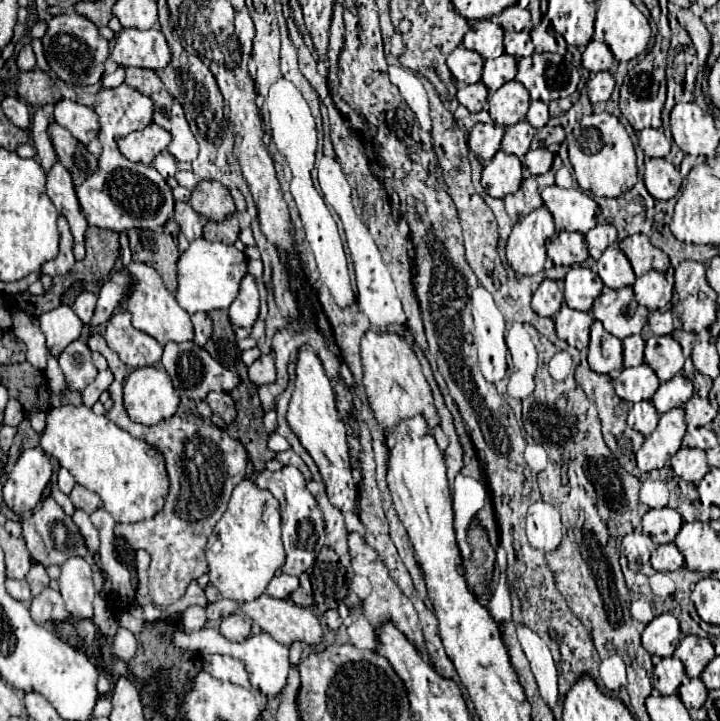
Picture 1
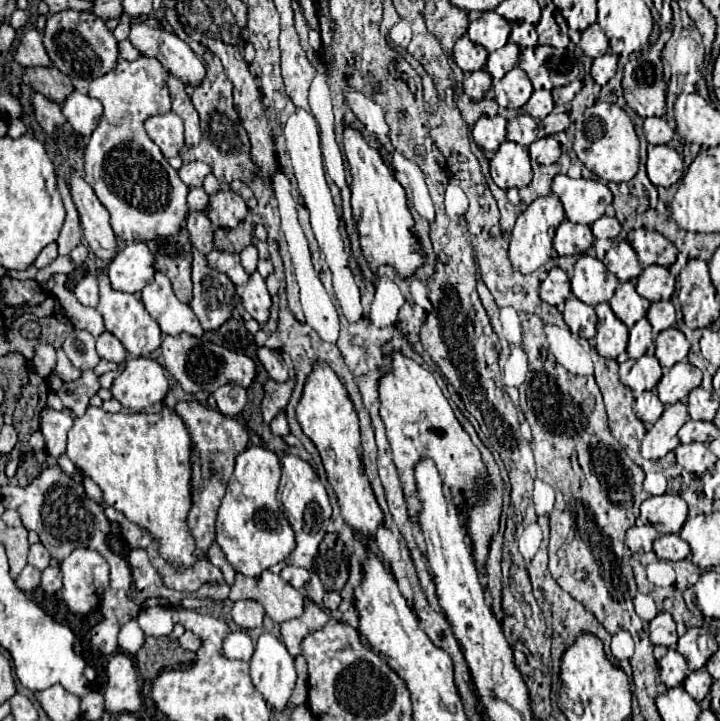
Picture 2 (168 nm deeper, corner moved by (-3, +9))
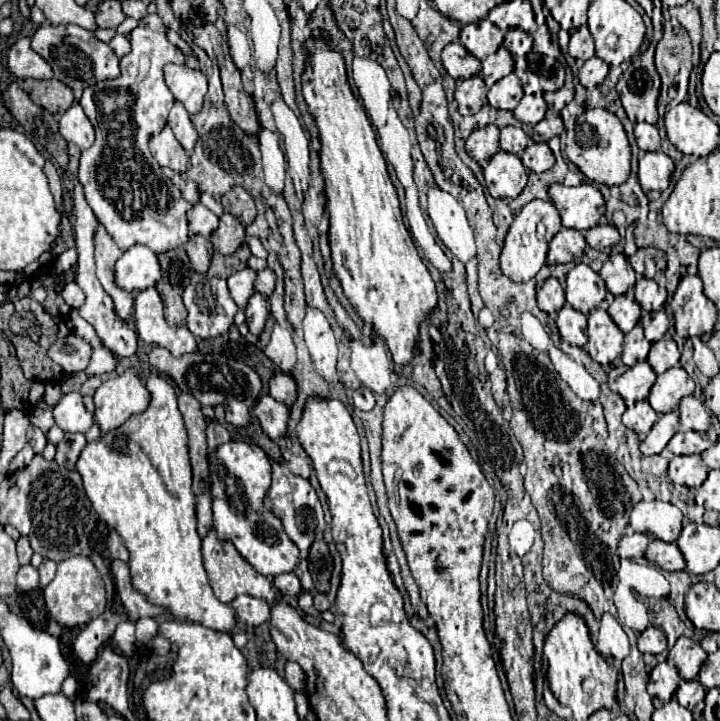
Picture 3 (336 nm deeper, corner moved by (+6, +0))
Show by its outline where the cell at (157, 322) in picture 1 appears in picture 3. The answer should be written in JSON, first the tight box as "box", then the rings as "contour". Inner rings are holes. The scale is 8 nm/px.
{"box":[135,287,197,357],"contour":[[[155,287],[141,291],[135,297],[135,325],[145,343],[169,349],[175,357],[197,351],[197,341],[183,325],[169,325],[163,317],[163,303]]]}

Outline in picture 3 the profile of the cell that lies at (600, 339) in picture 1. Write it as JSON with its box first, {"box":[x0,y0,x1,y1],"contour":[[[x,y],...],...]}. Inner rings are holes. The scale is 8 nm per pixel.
{"box":[587,309,623,367],"contour":[[[595,309],[589,313],[589,327],[587,327],[587,353],[593,361],[607,367],[613,363],[615,357],[621,355],[623,333],[615,327],[613,319],[607,315],[605,309]]]}

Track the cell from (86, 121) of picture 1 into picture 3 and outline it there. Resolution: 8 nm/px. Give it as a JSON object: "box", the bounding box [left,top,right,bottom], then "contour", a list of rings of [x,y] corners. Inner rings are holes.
{"box":[59,103,95,149],"contour":[[[73,103],[59,119],[61,135],[67,143],[75,143],[79,149],[87,149],[95,141],[95,131],[79,103]]]}

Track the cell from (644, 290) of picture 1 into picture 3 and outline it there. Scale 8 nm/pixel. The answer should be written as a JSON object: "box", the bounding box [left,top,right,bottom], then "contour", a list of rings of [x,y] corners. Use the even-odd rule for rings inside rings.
{"box":[633,277,667,311],"contour":[[[641,277],[635,283],[633,295],[635,295],[635,301],[641,305],[641,309],[645,311],[658,311],[664,307],[667,300],[666,288],[647,277]]]}

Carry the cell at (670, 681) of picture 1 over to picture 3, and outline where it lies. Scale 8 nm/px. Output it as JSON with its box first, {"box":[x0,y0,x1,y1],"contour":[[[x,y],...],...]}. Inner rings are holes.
{"box":[647,661,681,701],"contour":[[[663,661],[663,663],[657,663],[649,675],[649,683],[647,683],[647,691],[651,697],[657,697],[661,701],[669,701],[681,681],[677,669],[669,663],[669,661]]]}

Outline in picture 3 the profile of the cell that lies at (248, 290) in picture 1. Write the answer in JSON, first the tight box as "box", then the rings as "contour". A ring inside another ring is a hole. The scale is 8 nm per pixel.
{"box":[245,293,269,335],"contour":[[[253,293],[247,301],[247,307],[245,307],[245,317],[247,317],[247,325],[249,325],[249,331],[253,335],[259,335],[263,331],[263,325],[265,325],[265,319],[269,315],[269,307],[267,307],[267,299],[261,295],[261,293]]]}

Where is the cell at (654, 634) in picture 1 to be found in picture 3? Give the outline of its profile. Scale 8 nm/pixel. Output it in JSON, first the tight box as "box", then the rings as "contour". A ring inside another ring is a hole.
{"box":[639,627,667,655],"contour":[[[647,627],[641,635],[639,635],[639,651],[641,653],[651,653],[657,655],[661,651],[667,649],[667,637],[663,635],[661,629],[657,627]]]}

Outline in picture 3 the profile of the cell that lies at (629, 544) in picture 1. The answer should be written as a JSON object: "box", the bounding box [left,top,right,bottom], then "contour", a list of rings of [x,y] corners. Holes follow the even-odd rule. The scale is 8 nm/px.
{"box":[617,533,649,559],"contour":[[[644,533],[625,535],[625,537],[619,541],[617,553],[621,558],[641,559],[641,557],[645,555],[648,544],[649,537]]]}

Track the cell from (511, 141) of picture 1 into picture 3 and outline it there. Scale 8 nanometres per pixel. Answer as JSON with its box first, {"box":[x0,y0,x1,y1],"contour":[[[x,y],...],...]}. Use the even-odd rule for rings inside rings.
{"box":[501,127,529,155],"contour":[[[503,127],[501,129],[501,149],[509,151],[513,155],[521,155],[527,147],[529,137],[521,127]]]}

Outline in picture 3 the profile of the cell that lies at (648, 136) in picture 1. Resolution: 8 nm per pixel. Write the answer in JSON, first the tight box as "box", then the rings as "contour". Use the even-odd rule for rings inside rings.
{"box":[635,123,661,151],"contour":[[[637,123],[635,137],[637,137],[637,145],[641,151],[659,151],[659,147],[661,147],[661,137],[659,137],[659,131],[655,125]]]}

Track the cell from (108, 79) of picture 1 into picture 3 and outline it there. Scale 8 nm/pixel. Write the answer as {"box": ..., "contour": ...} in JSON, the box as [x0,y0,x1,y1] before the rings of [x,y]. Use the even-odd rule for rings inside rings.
{"box":[109,35,131,59],"contour":[[[115,35],[115,37],[109,41],[109,47],[115,51],[115,55],[117,55],[119,59],[123,59],[123,57],[131,51],[131,43],[129,43],[129,39],[127,39],[125,35]]]}

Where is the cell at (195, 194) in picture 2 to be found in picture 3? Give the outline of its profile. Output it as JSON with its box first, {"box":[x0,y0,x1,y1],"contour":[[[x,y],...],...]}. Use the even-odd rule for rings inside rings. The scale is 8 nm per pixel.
{"box":[187,203,219,237],"contour":[[[195,203],[189,213],[187,213],[187,221],[189,221],[189,229],[197,235],[203,235],[203,237],[209,237],[211,231],[215,231],[217,223],[219,223],[219,217],[213,215],[207,207],[203,207],[201,203]]]}

